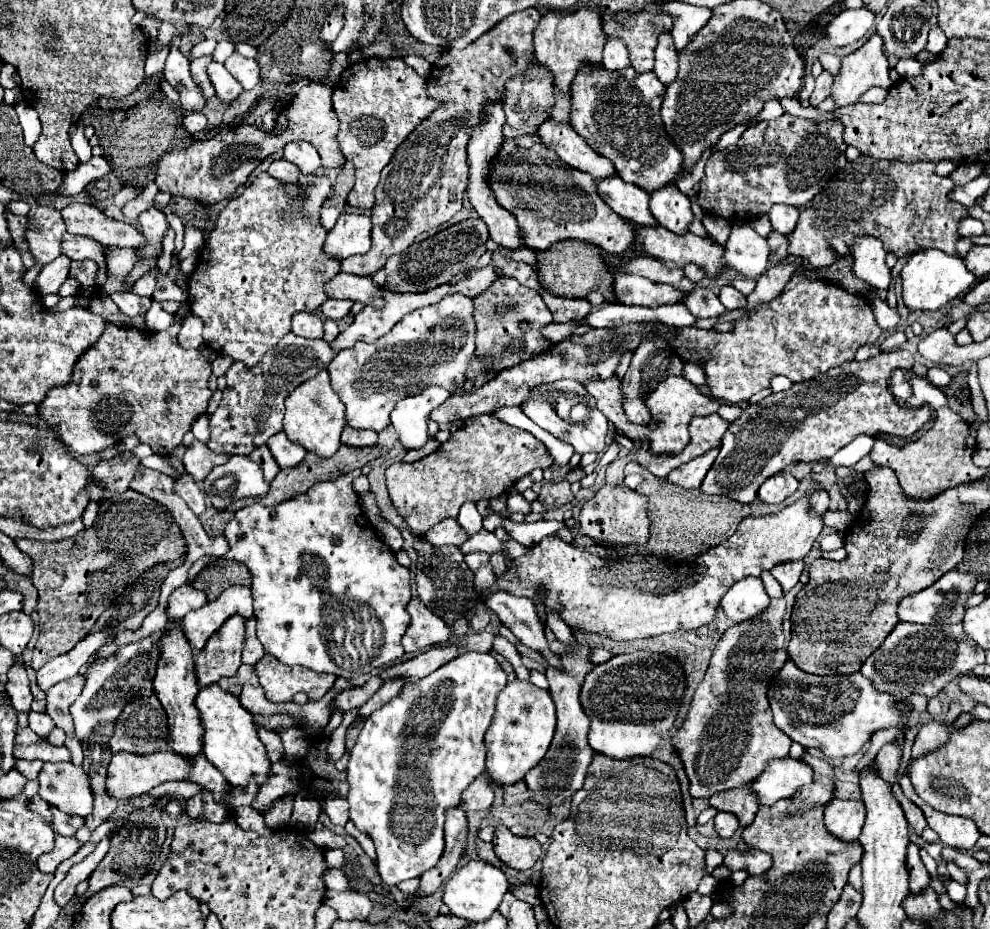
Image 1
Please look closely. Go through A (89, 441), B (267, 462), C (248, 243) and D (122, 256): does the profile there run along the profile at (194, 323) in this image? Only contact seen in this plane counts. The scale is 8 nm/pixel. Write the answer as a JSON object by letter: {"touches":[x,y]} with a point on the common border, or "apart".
{"A":{"touches":[178,338]},"B":"apart","C":{"touches":[202,323]},"D":"apart"}

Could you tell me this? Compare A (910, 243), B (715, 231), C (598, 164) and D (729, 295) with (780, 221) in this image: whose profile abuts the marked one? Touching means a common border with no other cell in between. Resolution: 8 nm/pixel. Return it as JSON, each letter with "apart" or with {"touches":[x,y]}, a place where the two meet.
{"A":{"touches":[796,223]},"B":"apart","C":"apart","D":"apart"}

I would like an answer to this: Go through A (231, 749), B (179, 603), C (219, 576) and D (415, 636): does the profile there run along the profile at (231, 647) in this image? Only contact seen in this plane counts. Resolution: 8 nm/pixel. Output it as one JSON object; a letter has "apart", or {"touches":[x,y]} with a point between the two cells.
{"A":{"touches":[209,685]},"B":"apart","C":"apart","D":"apart"}

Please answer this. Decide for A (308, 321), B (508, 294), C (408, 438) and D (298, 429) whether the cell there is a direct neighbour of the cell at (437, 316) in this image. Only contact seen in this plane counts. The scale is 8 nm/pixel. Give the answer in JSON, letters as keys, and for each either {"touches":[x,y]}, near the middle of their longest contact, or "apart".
{"A":"apart","B":{"touches":[475,325]},"C":{"touches":[416,394]},"D":{"touches":[337,394]}}

